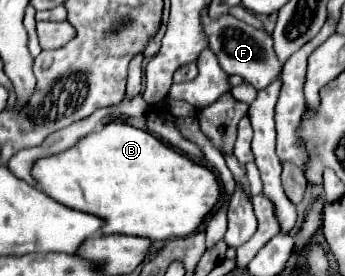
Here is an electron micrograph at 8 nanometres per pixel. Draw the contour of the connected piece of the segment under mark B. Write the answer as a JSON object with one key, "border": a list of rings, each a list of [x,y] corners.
{"border":[[[108,123],[68,151],[38,159],[32,175],[46,195],[58,203],[100,215],[106,221],[104,235],[124,233],[152,241],[192,235],[224,193],[210,167],[188,159],[152,133],[126,123]]]}

